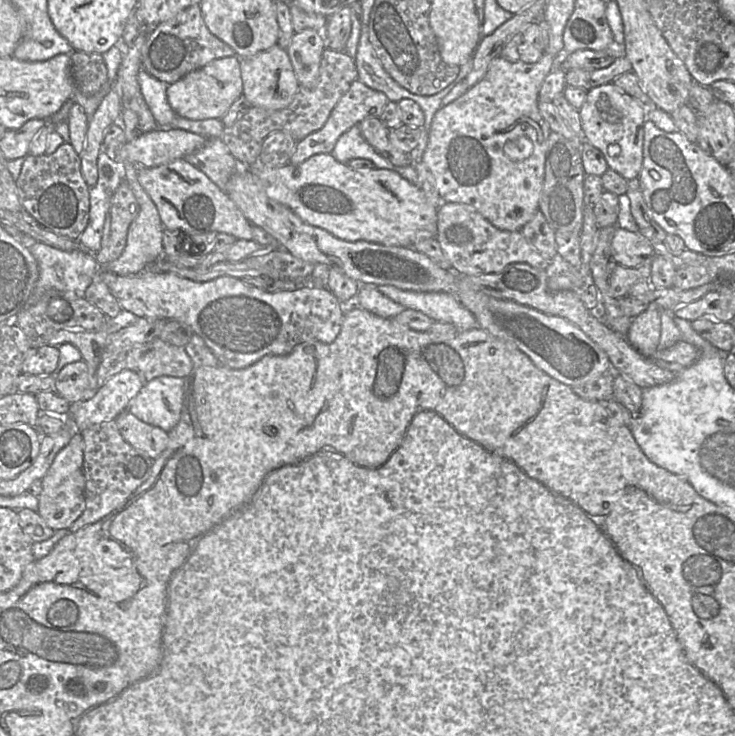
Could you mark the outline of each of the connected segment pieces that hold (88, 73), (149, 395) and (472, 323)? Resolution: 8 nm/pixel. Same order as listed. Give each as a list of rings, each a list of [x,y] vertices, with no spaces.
[[[73,51],[70,57],[71,77],[76,91],[85,96],[110,91],[107,68],[102,55]]]
[[[161,376],[144,383],[127,410],[166,432],[178,424],[186,398],[186,378]]]
[[[391,285],[378,286],[377,289],[406,309],[420,311],[434,322],[450,323],[457,331],[466,331],[478,326],[474,315],[451,294],[405,291]]]

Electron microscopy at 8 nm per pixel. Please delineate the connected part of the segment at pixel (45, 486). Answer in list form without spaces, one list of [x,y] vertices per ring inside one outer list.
[[[76,432],[55,456],[48,471],[41,479],[42,490],[38,496],[37,512],[53,530],[69,529],[85,509],[85,478],[83,474],[84,440]]]

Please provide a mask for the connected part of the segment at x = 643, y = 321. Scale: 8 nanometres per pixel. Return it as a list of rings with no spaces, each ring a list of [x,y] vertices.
[[[656,303],[634,317],[627,331],[626,340],[642,356],[649,358],[658,347],[661,334],[661,309]]]

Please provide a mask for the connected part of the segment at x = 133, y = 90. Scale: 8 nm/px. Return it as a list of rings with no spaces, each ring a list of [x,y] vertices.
[[[138,35],[133,45],[128,47],[112,86],[120,97],[122,108],[132,110],[138,115],[139,133],[158,129],[157,123],[140,93],[138,82],[138,73],[141,70],[141,52],[146,36]]]

